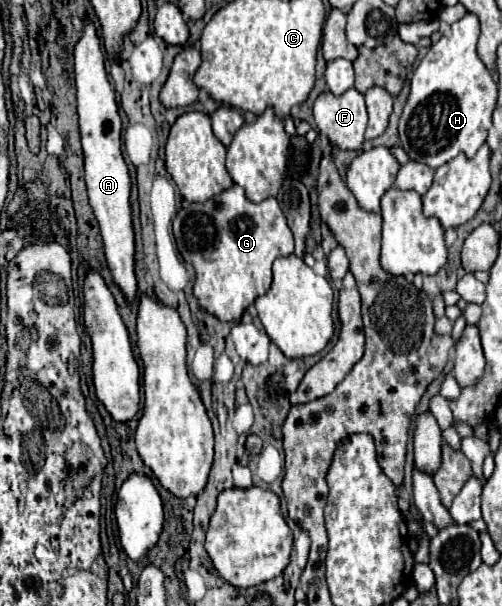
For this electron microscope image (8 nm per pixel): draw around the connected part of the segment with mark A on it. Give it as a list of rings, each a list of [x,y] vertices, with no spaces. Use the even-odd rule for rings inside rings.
[[[90,21],[84,25],[82,39],[76,43],[74,51],[74,67],[76,67],[76,87],[78,87],[78,117],[80,117],[80,137],[84,149],[84,165],[86,165],[86,185],[92,211],[98,219],[100,233],[104,239],[106,261],[112,271],[116,285],[126,295],[128,303],[136,297],[136,275],[134,275],[134,231],[132,231],[132,211],[130,211],[130,173],[128,165],[122,157],[122,121],[118,115],[116,93],[108,81],[104,69],[104,53],[100,47],[100,39]]]

